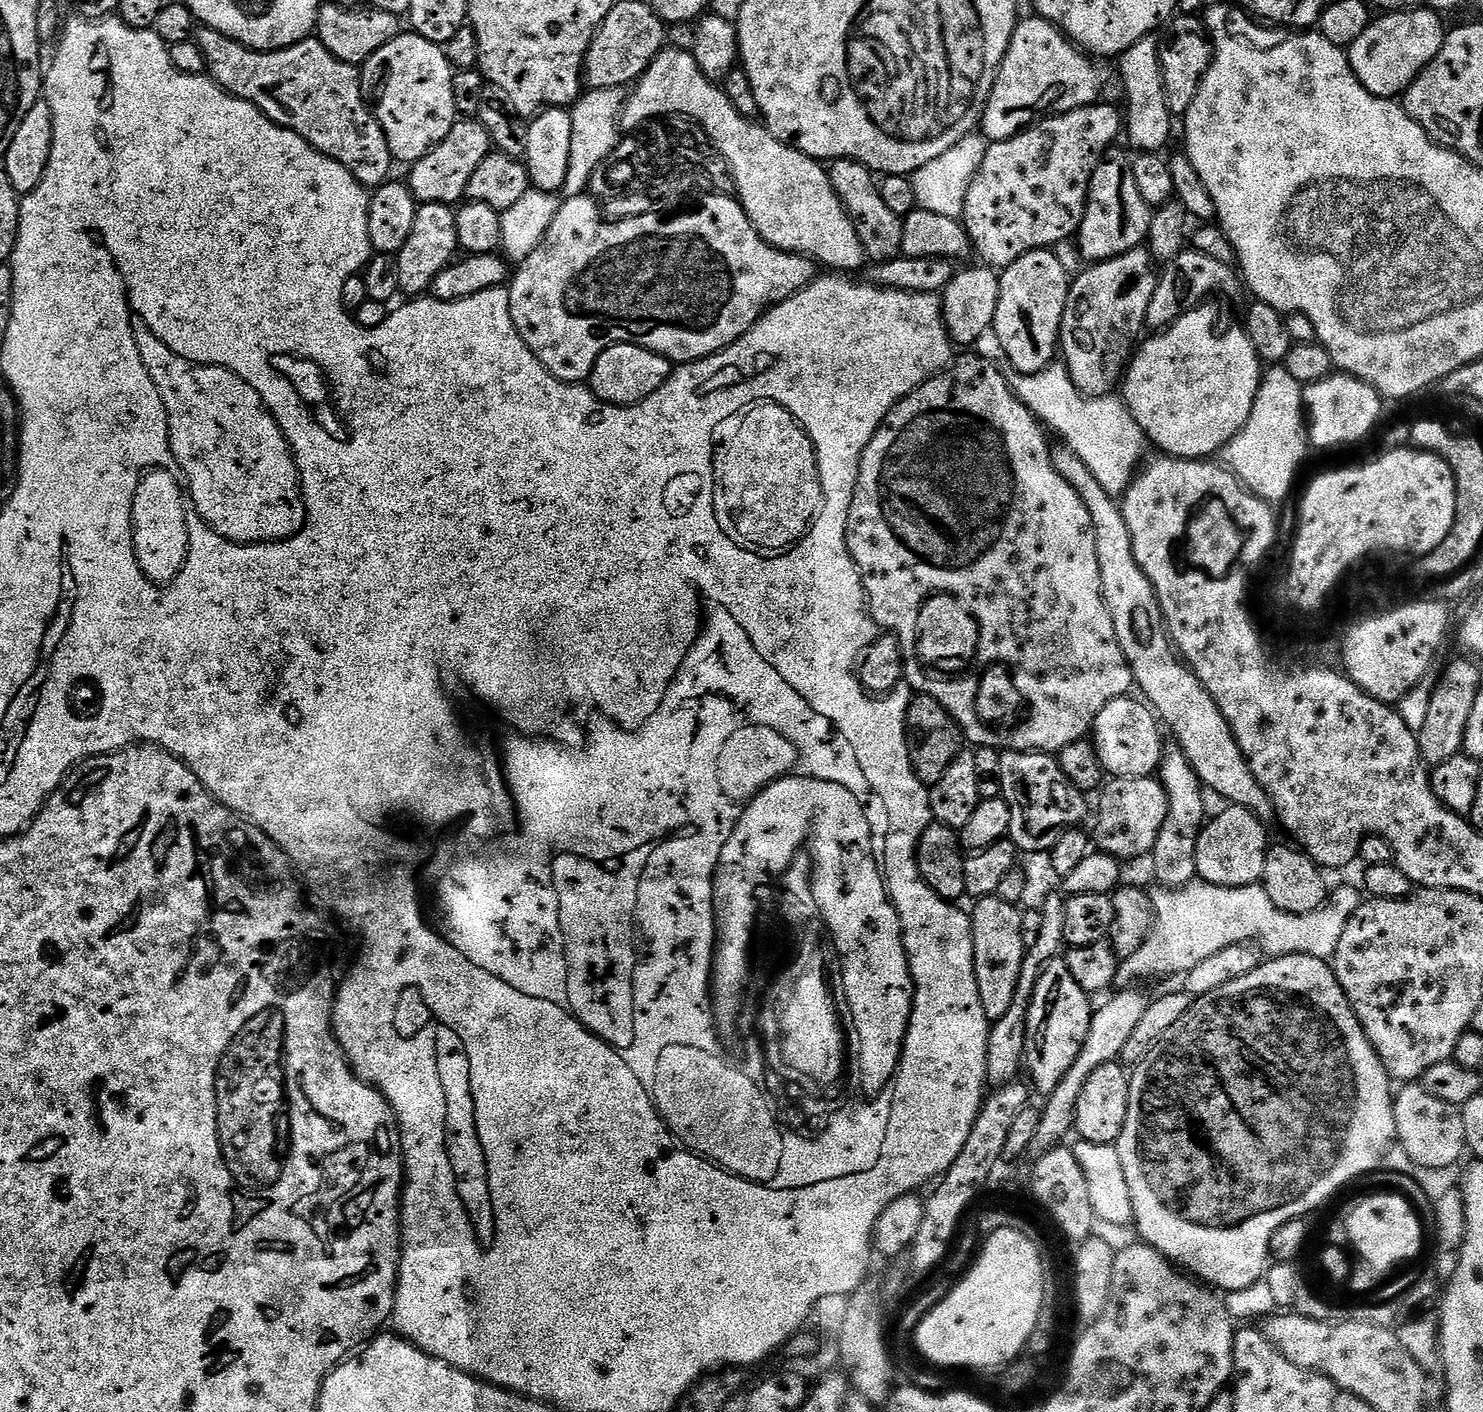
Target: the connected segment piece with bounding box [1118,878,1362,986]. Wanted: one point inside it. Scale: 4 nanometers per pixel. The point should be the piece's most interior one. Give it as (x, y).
(1190, 923)

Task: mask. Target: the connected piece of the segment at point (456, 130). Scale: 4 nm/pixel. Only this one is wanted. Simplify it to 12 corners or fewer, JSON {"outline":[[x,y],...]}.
{"outline":[[457,119],[411,165],[420,204],[459,205],[493,151],[479,119]]}

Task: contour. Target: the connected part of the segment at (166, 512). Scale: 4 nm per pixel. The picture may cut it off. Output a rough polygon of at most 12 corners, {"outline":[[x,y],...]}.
{"outline":[[168,470],[140,477],[132,503],[136,561],[171,584],[190,546],[190,508]]}

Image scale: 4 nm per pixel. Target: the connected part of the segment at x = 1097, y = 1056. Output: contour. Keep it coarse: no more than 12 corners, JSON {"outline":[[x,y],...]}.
{"outline":[[1139,987],[1109,995],[1066,1078],[1039,1109],[1031,1151],[1076,1126],[1086,1078],[1123,1053],[1150,1000]]}

